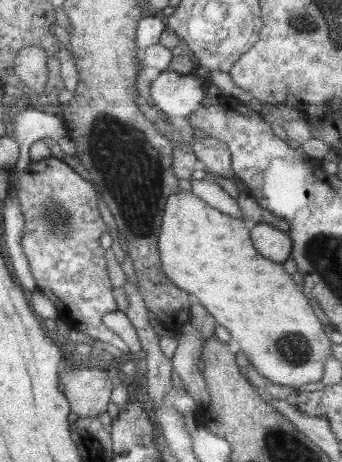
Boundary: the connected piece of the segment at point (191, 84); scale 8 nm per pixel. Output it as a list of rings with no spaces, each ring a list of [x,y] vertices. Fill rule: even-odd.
[[[167,69],[150,82],[149,96],[154,106],[167,117],[182,116],[185,119],[201,106],[204,99],[200,79]]]

